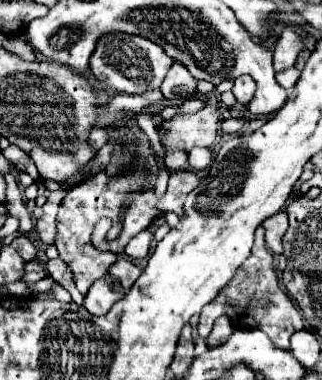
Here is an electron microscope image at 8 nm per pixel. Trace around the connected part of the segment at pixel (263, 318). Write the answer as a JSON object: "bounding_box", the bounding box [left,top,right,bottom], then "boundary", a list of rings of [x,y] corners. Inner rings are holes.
{"bounding_box":[197,227,305,349],"boundary":[[[259,227],[251,255],[247,257],[243,267],[239,267],[235,279],[231,279],[225,285],[225,291],[219,291],[215,301],[211,301],[207,307],[203,307],[199,327],[197,327],[201,337],[209,337],[215,319],[221,315],[227,315],[227,317],[231,317],[231,323],[235,329],[259,329],[259,331],[267,333],[269,339],[277,347],[289,349],[291,335],[305,327],[301,311],[291,303],[291,299],[279,287],[277,273],[273,271],[273,255],[265,247],[263,235],[265,235],[265,231],[263,231],[263,227]]]}

